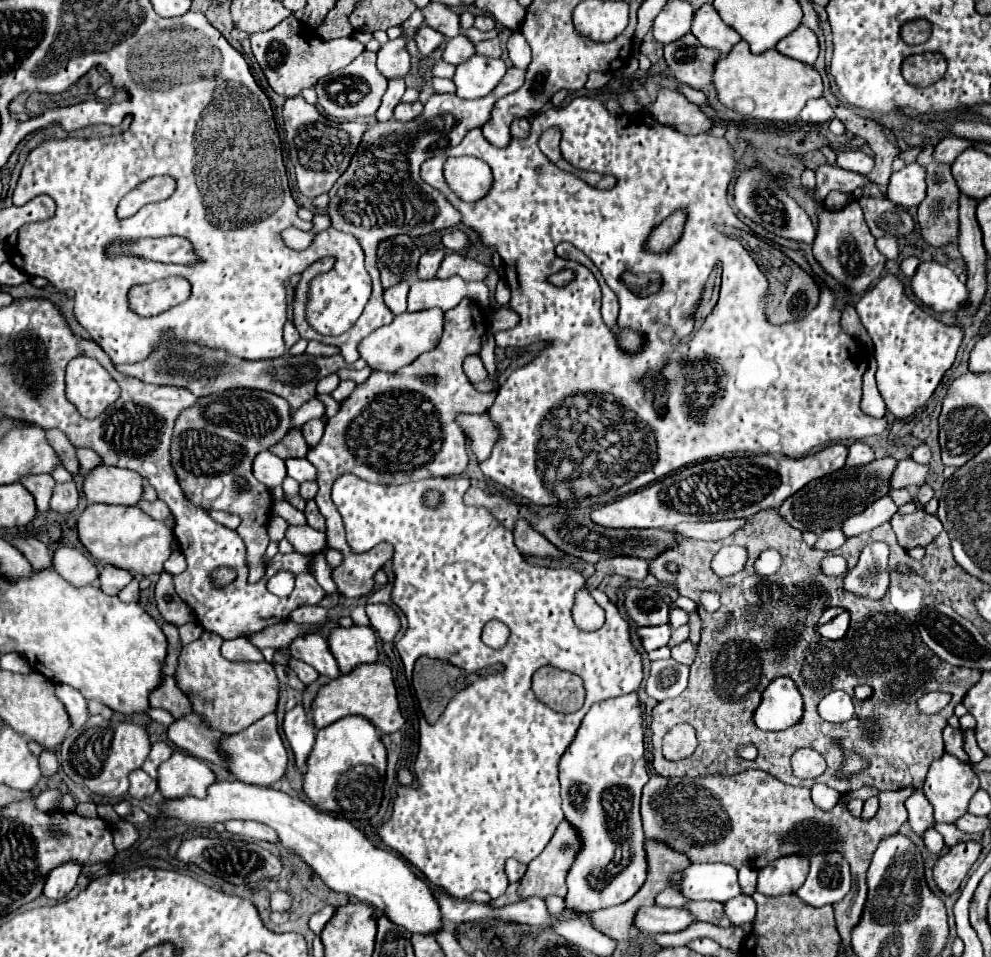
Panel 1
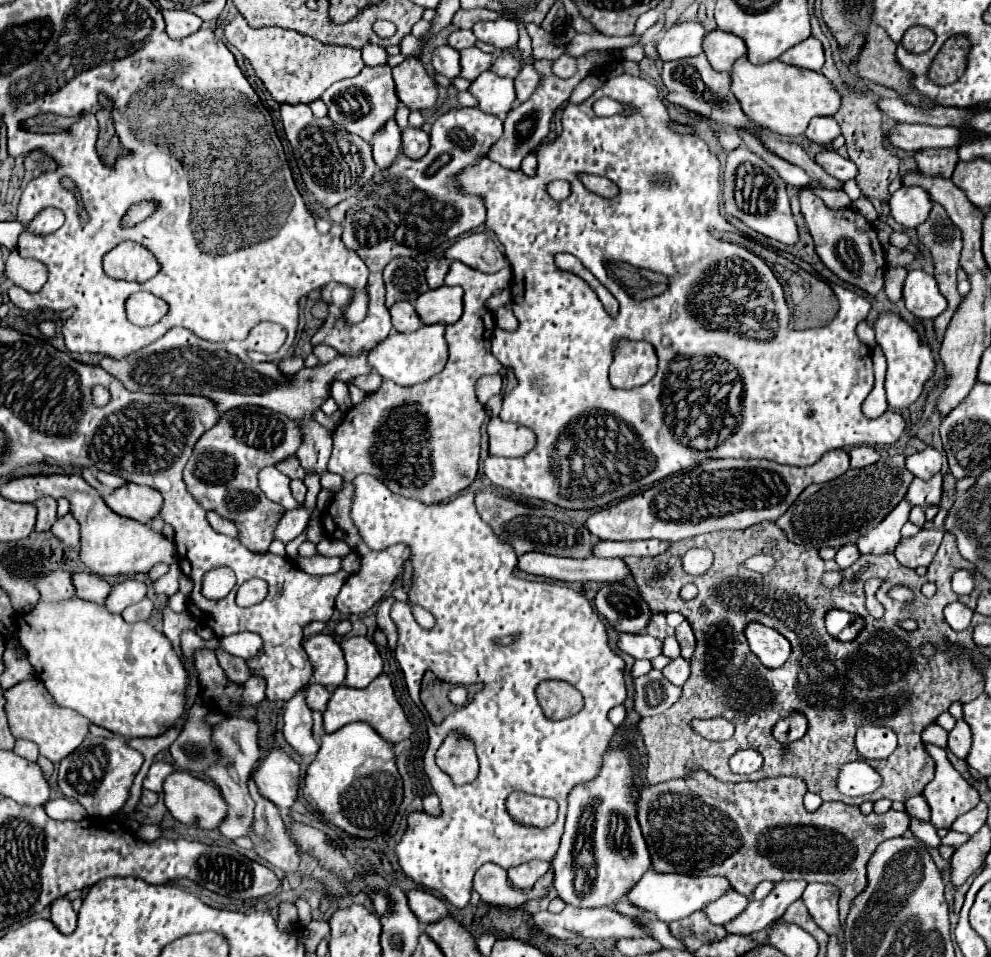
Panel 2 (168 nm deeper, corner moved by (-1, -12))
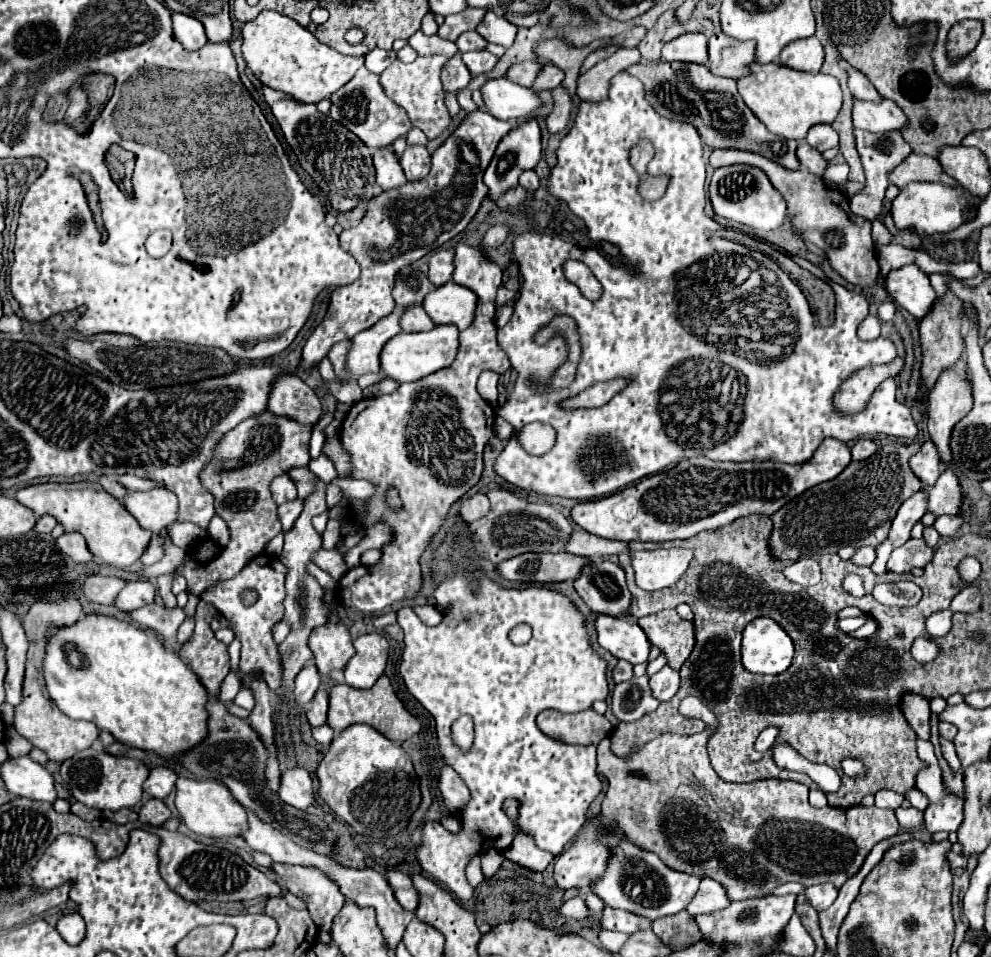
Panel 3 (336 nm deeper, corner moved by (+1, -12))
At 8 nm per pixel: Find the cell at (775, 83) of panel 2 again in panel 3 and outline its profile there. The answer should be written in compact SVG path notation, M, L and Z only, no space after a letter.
M750 64L750 76L738 80L738 92L754 116L778 136L804 140L814 124L832 124L842 108L842 88L834 76L806 74L784 64Z

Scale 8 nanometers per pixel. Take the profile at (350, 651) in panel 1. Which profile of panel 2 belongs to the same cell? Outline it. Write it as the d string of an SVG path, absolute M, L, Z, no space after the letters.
M350 636L342 640L342 650L346 656L345 684L352 688L366 688L380 672L382 658L372 640L366 636Z

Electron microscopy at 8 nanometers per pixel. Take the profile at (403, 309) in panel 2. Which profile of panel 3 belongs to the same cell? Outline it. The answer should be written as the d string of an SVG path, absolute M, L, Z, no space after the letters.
M410 306L400 320L400 328L404 332L424 332L424 330L432 330L434 322L430 320L430 316L424 312L422 306Z

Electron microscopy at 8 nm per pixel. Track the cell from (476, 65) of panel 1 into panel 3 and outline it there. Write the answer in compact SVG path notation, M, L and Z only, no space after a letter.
M494 78L488 80L482 88L482 98L488 112L500 120L520 120L530 116L538 106L540 100L530 88L522 88L508 78Z

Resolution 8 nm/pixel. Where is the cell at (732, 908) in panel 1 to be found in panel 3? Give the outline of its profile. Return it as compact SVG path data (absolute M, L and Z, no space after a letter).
M702 878L700 890L696 892L694 900L688 904L688 914L698 916L698 914L710 914L726 908L726 904L732 904L730 898L726 896L726 888L718 884L712 878Z

